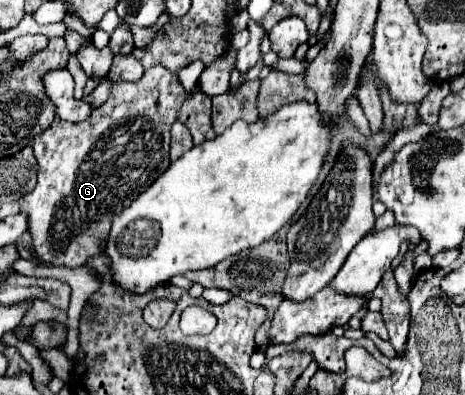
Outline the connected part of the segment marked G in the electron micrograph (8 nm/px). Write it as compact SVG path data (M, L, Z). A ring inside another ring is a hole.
M159 64L145 70L139 82L117 82L111 90L109 100L101 108L97 108L87 120L55 120L49 130L33 138L33 150L39 162L37 186L33 192L21 198L19 204L21 210L29 214L33 250L45 264L75 268L85 264L89 258L105 252L105 242L113 218L169 168L171 126L177 120L177 112L183 100L185 90L179 82L178 72L169 72Z

